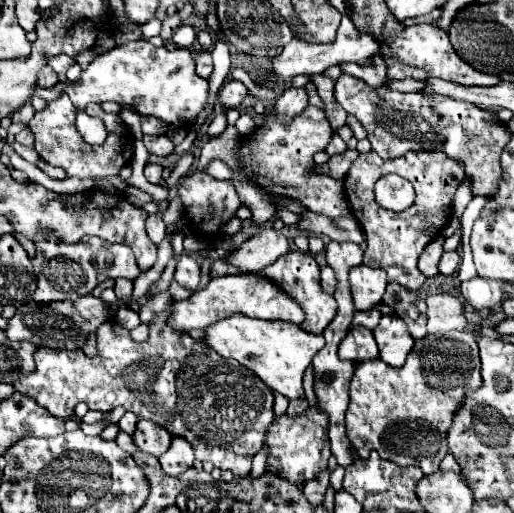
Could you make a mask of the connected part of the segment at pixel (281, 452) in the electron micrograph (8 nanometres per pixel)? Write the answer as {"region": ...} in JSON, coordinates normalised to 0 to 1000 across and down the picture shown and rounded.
{"region":[[[599,795],[591,807],[576,815],[545,811],[533,819],[533,827],[518,842],[518,865],[525,869],[525,889],[518,901],[518,912],[529,920],[541,920],[545,928],[591,943],[603,932],[615,932],[634,908],[642,893],[638,873],[638,815],[623,795]]]}

